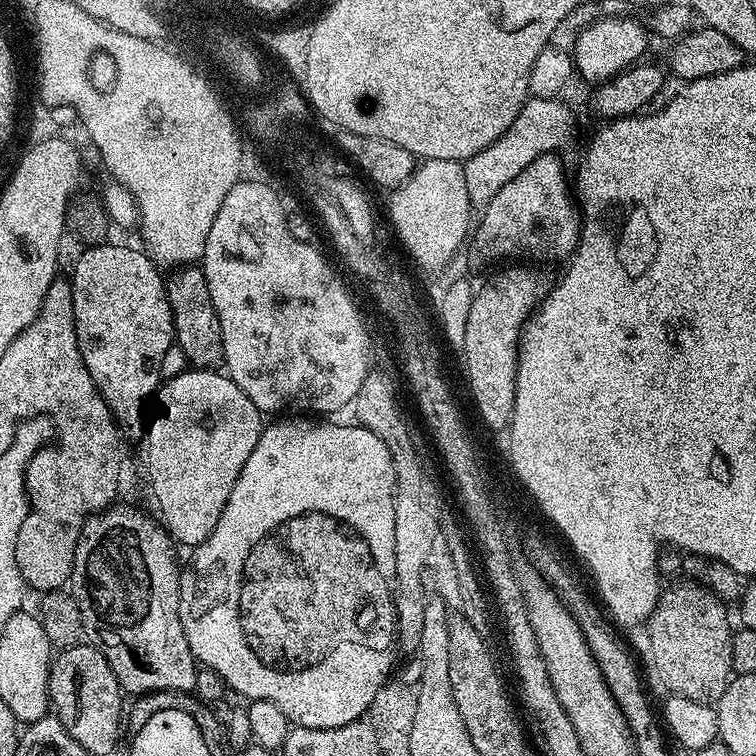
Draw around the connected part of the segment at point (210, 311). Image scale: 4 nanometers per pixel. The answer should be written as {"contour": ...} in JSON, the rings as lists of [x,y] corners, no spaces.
{"contour":[[[181,266],[173,268],[167,273],[166,287],[168,301],[172,307],[172,321],[174,322],[174,344],[182,348],[187,363],[194,368],[216,370],[223,365],[224,351],[222,350],[222,326],[218,326],[218,313],[214,311],[214,302],[210,302],[210,290],[206,286],[206,274],[200,266]]]}

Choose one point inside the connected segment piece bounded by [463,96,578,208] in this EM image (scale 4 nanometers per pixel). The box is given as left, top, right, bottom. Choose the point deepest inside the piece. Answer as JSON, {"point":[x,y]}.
{"point":[544,126]}

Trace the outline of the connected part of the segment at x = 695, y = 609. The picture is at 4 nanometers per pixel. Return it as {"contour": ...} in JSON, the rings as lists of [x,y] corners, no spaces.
{"contour":[[[700,582],[676,584],[673,588],[665,587],[660,594],[656,608],[646,621],[648,644],[652,647],[652,656],[660,667],[666,683],[677,696],[694,698],[703,704],[712,704],[720,699],[733,674],[728,670],[729,640],[728,624],[725,624],[724,609],[716,603],[715,593]]]}

